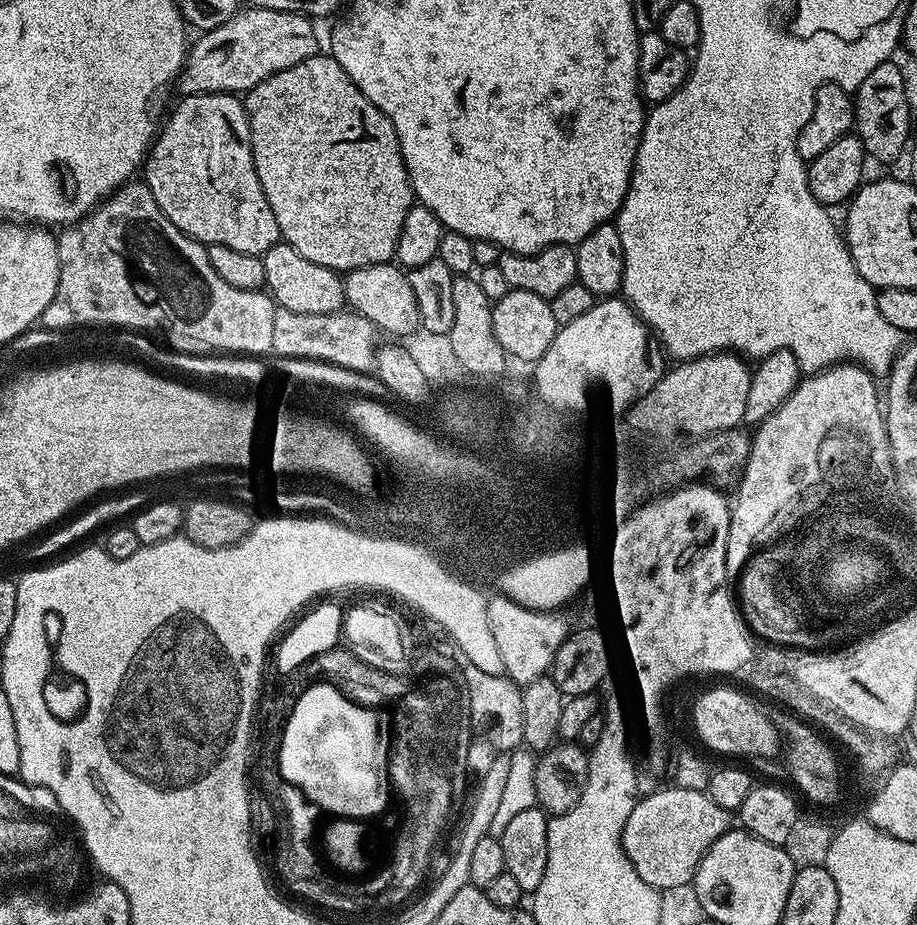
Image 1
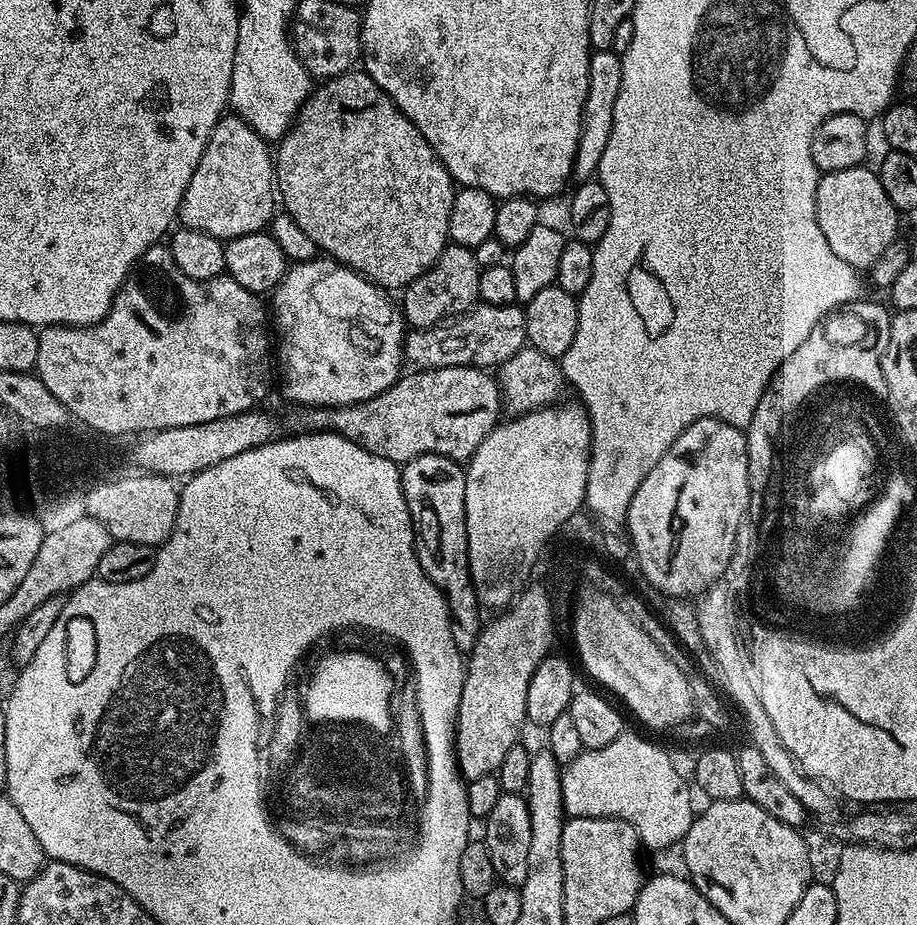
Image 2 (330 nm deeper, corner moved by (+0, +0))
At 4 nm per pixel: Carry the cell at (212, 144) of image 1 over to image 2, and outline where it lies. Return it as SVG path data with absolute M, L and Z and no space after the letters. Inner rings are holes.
M221 116L206 142L206 150L202 150L202 158L198 158L198 170L194 170L190 186L186 186L178 213L179 223L227 242L242 238L242 234L265 231L277 208L274 156L269 141L260 137L240 116Z

